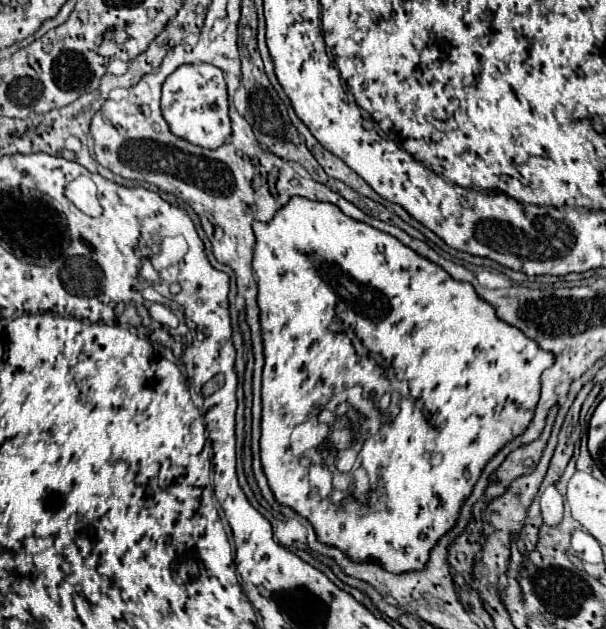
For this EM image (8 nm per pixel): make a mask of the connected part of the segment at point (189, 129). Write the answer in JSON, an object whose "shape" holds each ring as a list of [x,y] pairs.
{"shape":[[[193,63],[177,67],[162,86],[161,111],[173,135],[197,141],[205,149],[211,149],[211,139],[227,139],[231,135],[231,121],[227,115],[227,85],[225,75],[211,63]]]}

